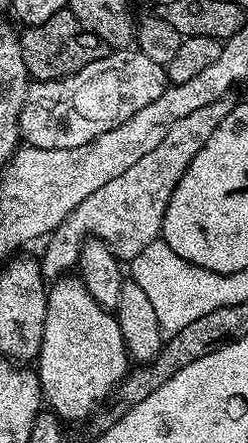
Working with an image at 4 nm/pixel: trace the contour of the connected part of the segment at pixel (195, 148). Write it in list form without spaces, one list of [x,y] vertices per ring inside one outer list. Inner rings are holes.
[[[222,99],[207,107],[199,107],[199,111],[191,111],[191,115],[179,119],[179,123],[172,125],[171,131],[167,131],[167,135],[159,143],[159,147],[154,147],[147,155],[143,155],[143,159],[138,159],[134,165],[127,167],[127,171],[123,171],[123,175],[111,179],[111,183],[99,187],[99,191],[87,195],[87,199],[83,199],[83,203],[79,203],[79,207],[75,207],[75,211],[71,211],[71,215],[67,215],[64,223],[48,238],[49,246],[46,247],[45,254],[40,254],[41,272],[45,274],[46,278],[56,279],[68,274],[76,266],[77,258],[81,255],[82,245],[90,239],[102,241],[114,256],[125,263],[132,262],[133,257],[139,255],[139,251],[143,251],[143,247],[147,247],[147,243],[158,240],[161,236],[161,224],[163,215],[167,211],[167,203],[171,199],[179,179],[183,179],[183,171],[187,171],[187,167],[191,167],[191,159],[195,159],[195,155],[199,155],[199,147],[203,147],[207,143],[207,139],[211,139],[211,131],[215,131],[215,127],[219,127],[221,120],[228,115],[231,105],[230,102],[227,102],[228,100]]]

